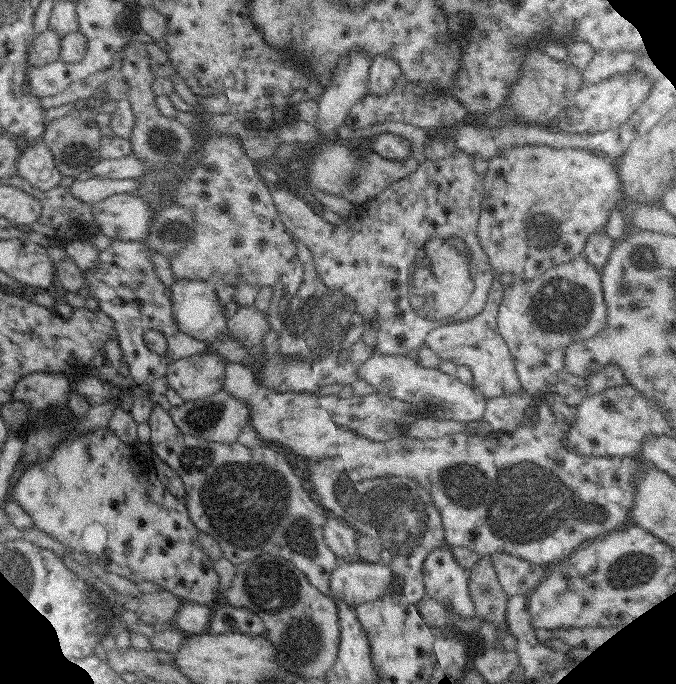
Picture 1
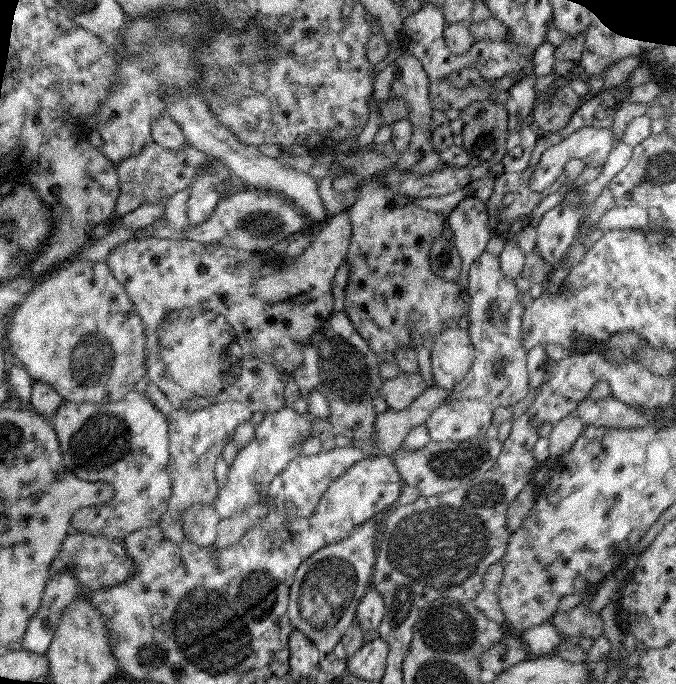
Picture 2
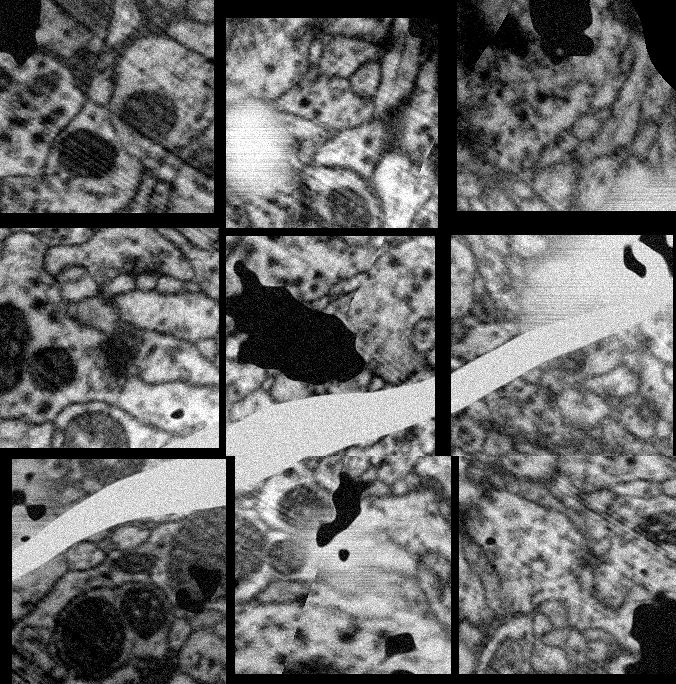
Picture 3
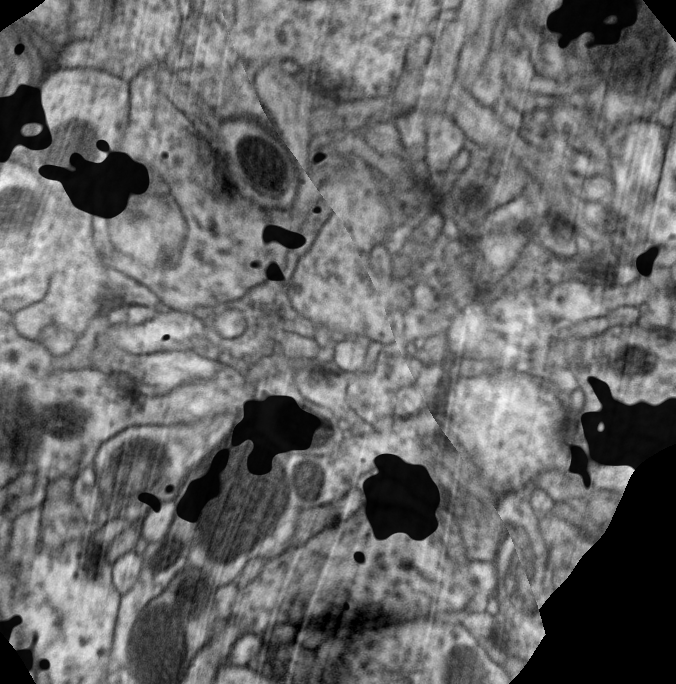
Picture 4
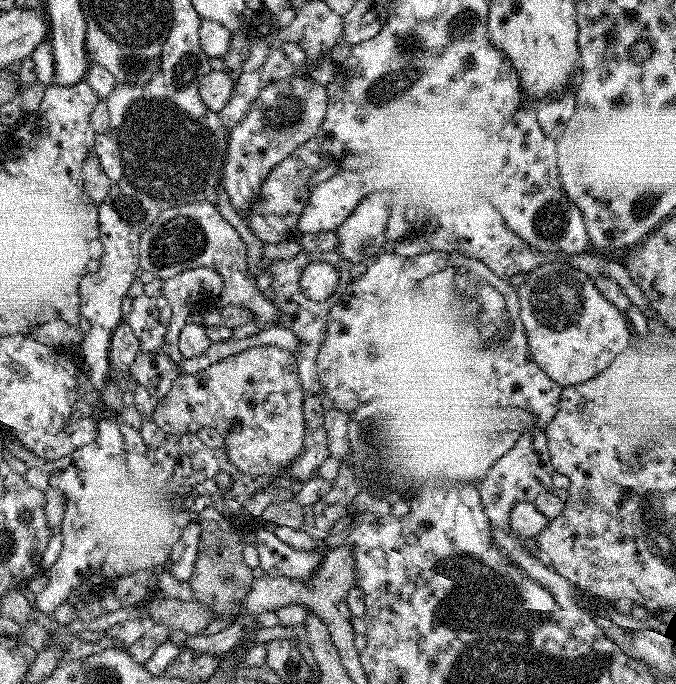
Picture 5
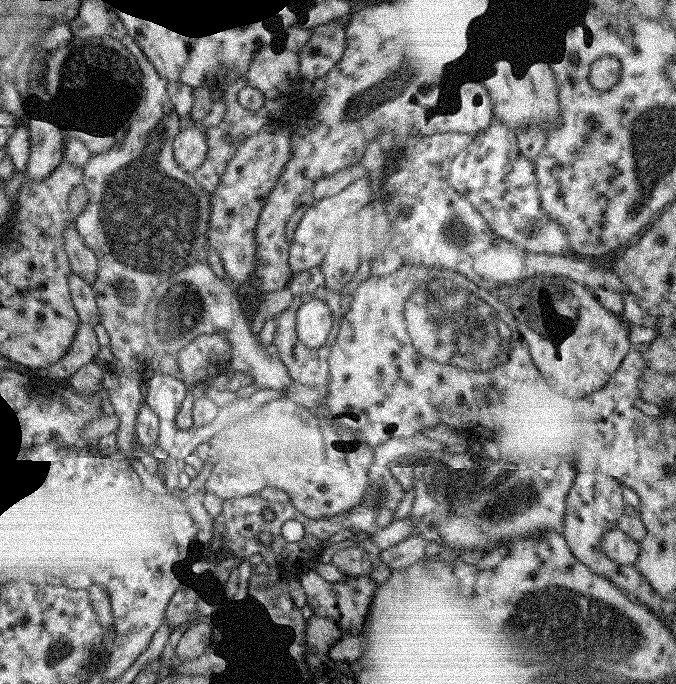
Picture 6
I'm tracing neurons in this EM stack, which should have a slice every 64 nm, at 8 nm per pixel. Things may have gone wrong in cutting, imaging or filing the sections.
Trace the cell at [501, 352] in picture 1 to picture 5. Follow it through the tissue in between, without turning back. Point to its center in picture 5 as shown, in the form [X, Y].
[460, 220]

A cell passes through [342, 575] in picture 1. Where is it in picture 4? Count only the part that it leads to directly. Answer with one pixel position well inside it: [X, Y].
[125, 572]

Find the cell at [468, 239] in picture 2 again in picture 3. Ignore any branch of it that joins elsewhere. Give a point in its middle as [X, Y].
[480, 342]

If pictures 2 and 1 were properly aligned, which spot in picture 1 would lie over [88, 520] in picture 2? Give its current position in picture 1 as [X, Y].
[606, 380]

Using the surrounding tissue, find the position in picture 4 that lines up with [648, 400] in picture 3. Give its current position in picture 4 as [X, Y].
[559, 215]

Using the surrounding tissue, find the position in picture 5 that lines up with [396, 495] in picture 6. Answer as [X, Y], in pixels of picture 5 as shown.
[329, 448]

